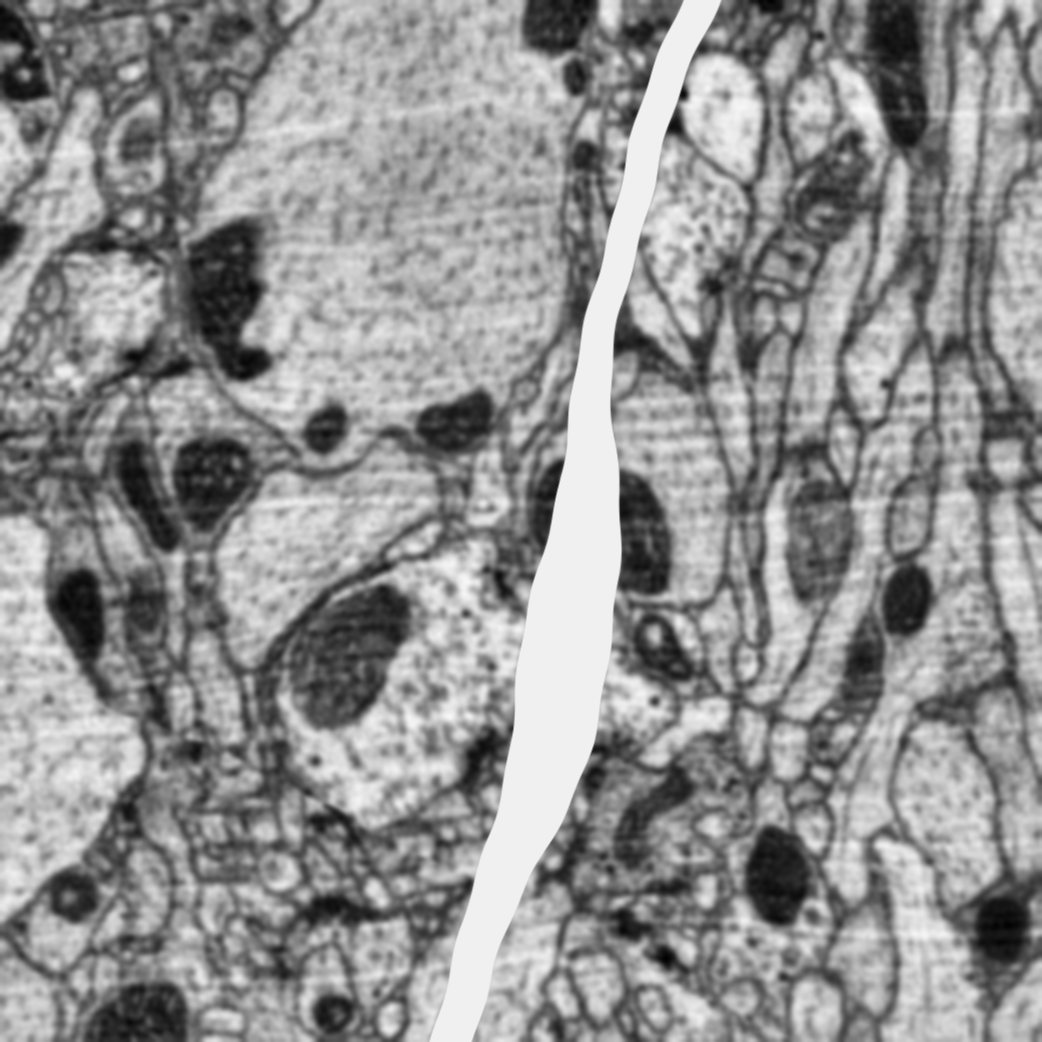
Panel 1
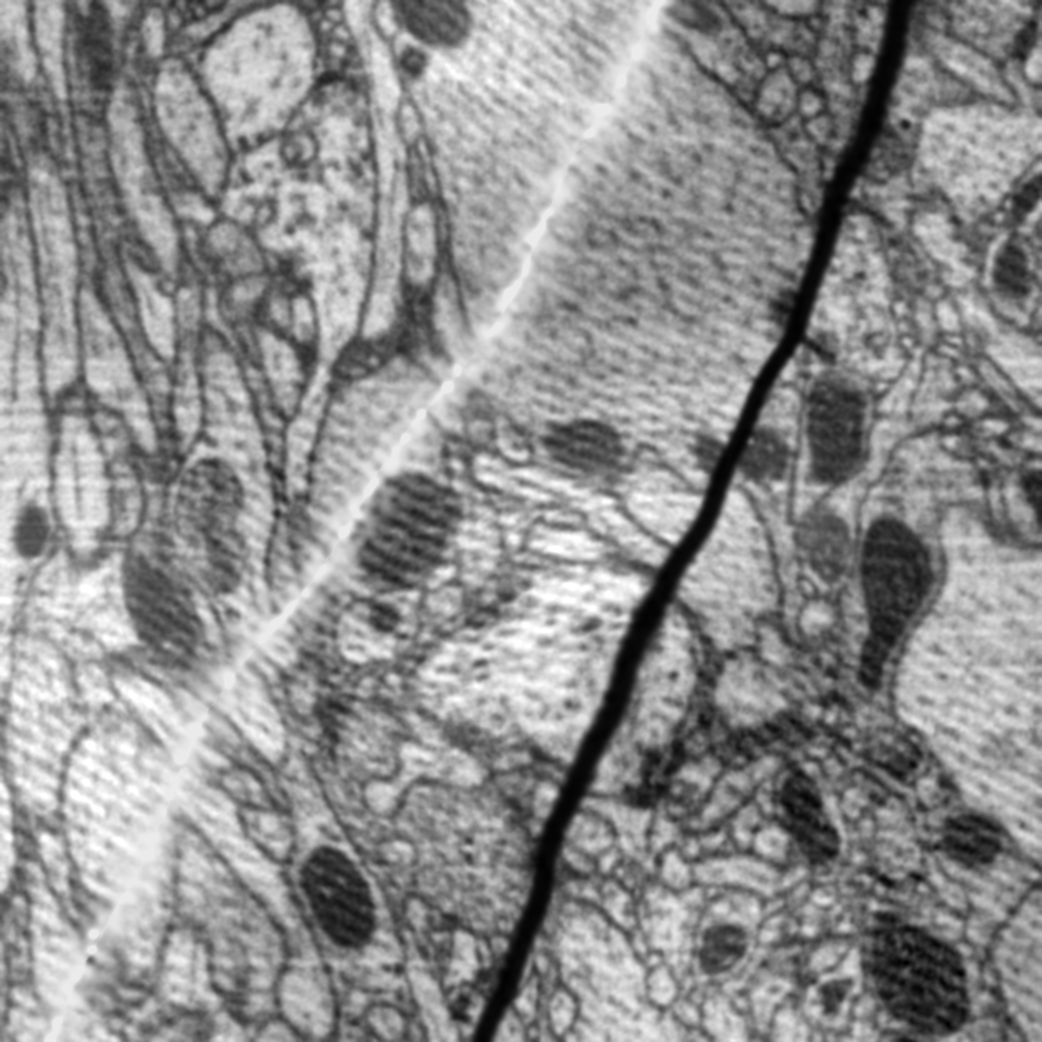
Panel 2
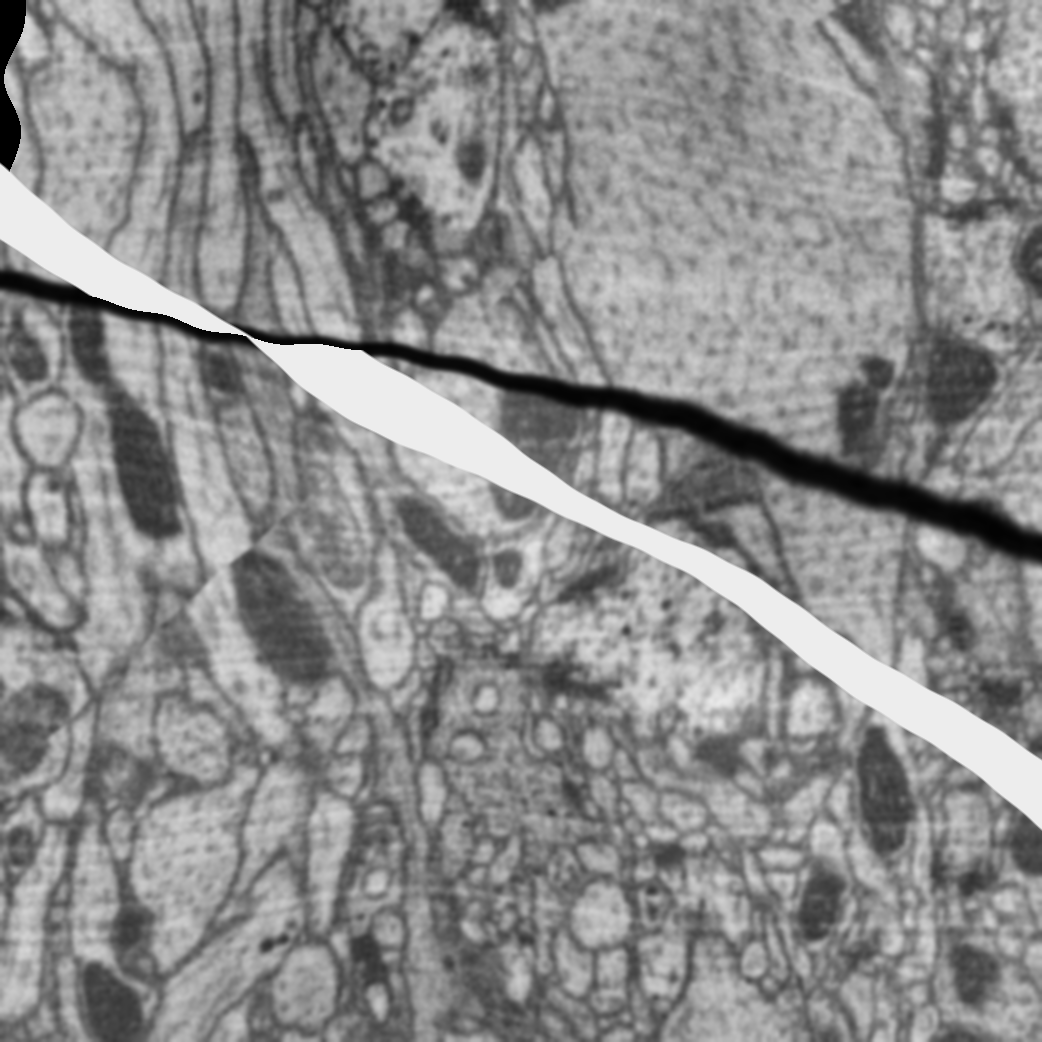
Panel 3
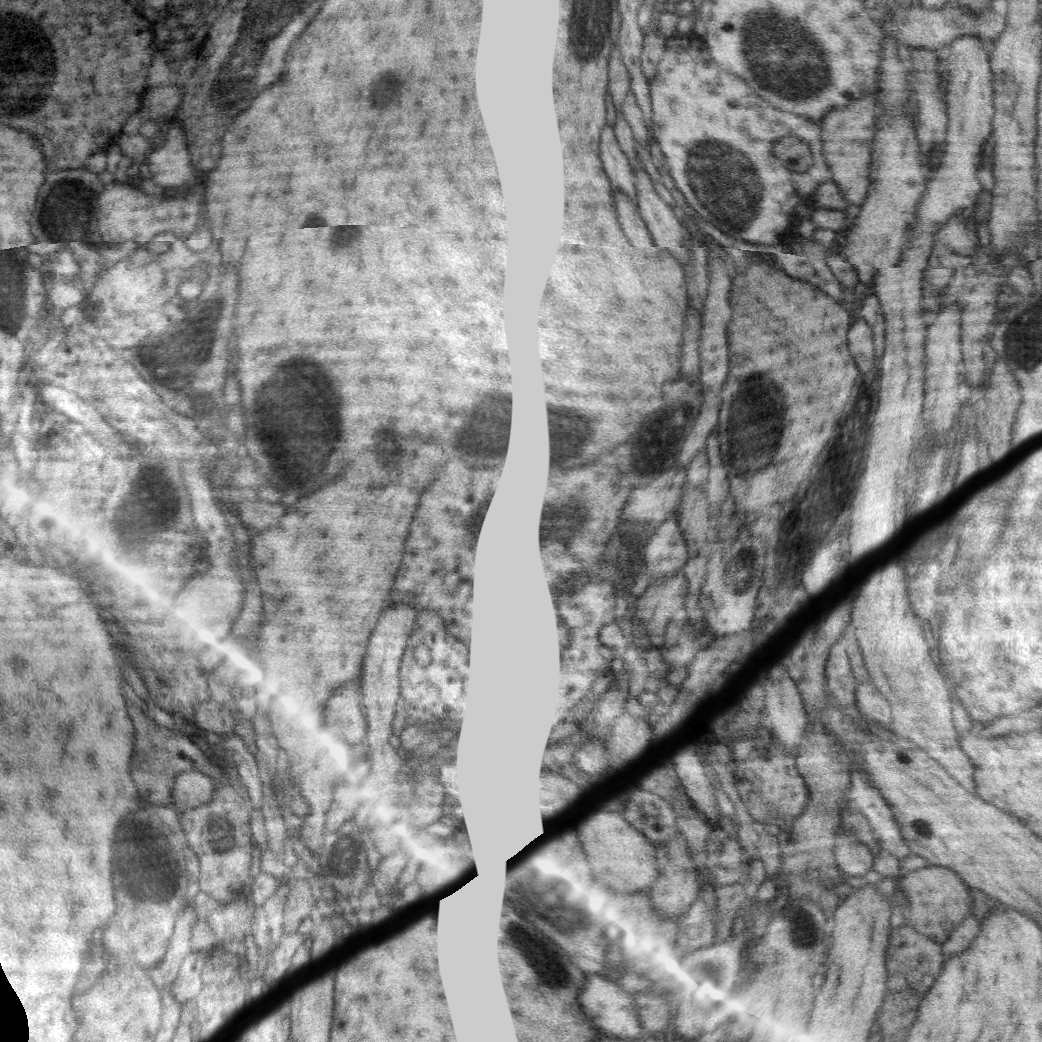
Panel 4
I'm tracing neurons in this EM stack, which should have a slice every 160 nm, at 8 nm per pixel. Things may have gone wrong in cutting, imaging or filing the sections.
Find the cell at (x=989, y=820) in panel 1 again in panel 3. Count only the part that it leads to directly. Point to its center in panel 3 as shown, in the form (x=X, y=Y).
(x=182, y=860)

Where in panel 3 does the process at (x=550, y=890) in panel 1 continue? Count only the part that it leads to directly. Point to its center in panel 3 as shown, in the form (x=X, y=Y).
(x=597, y=857)

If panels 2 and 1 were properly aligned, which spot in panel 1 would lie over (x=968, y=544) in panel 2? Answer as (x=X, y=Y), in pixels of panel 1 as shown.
(x=4, y=567)

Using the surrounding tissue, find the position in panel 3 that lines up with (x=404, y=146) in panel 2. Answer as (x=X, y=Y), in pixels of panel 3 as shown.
(x=518, y=78)

